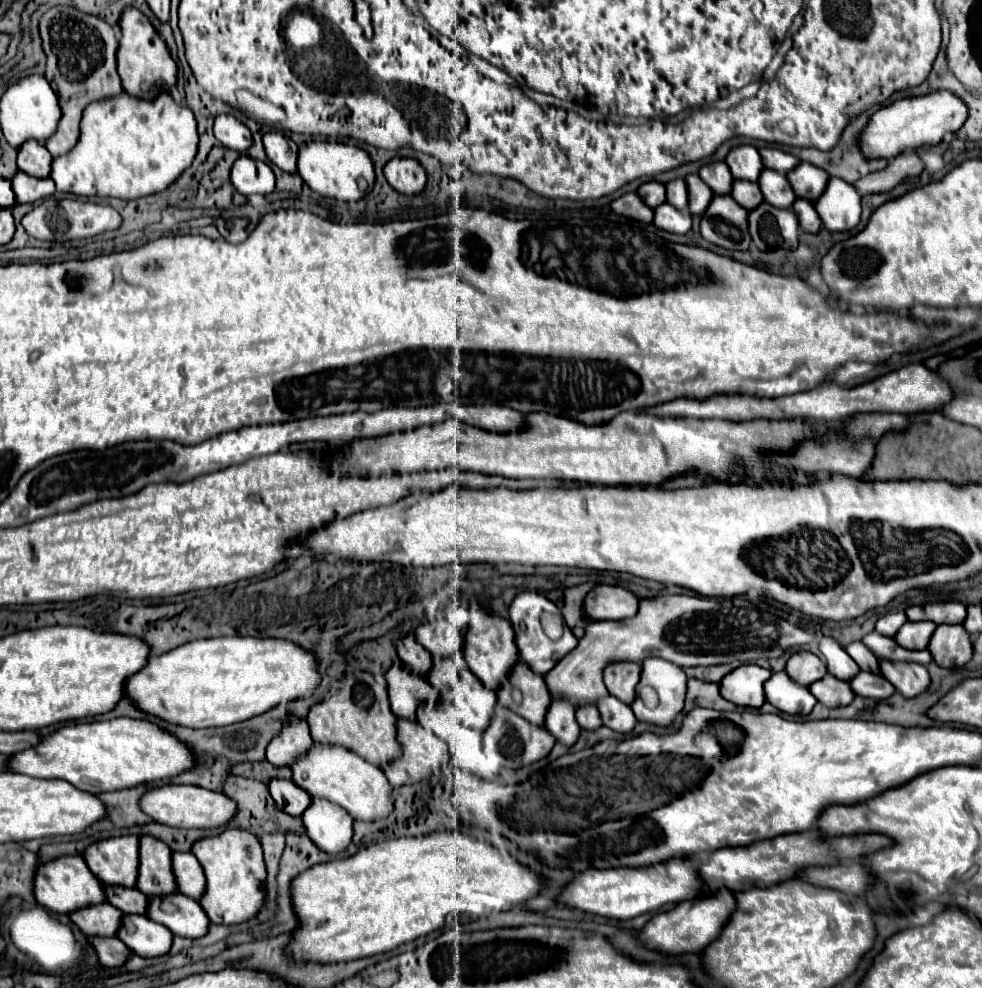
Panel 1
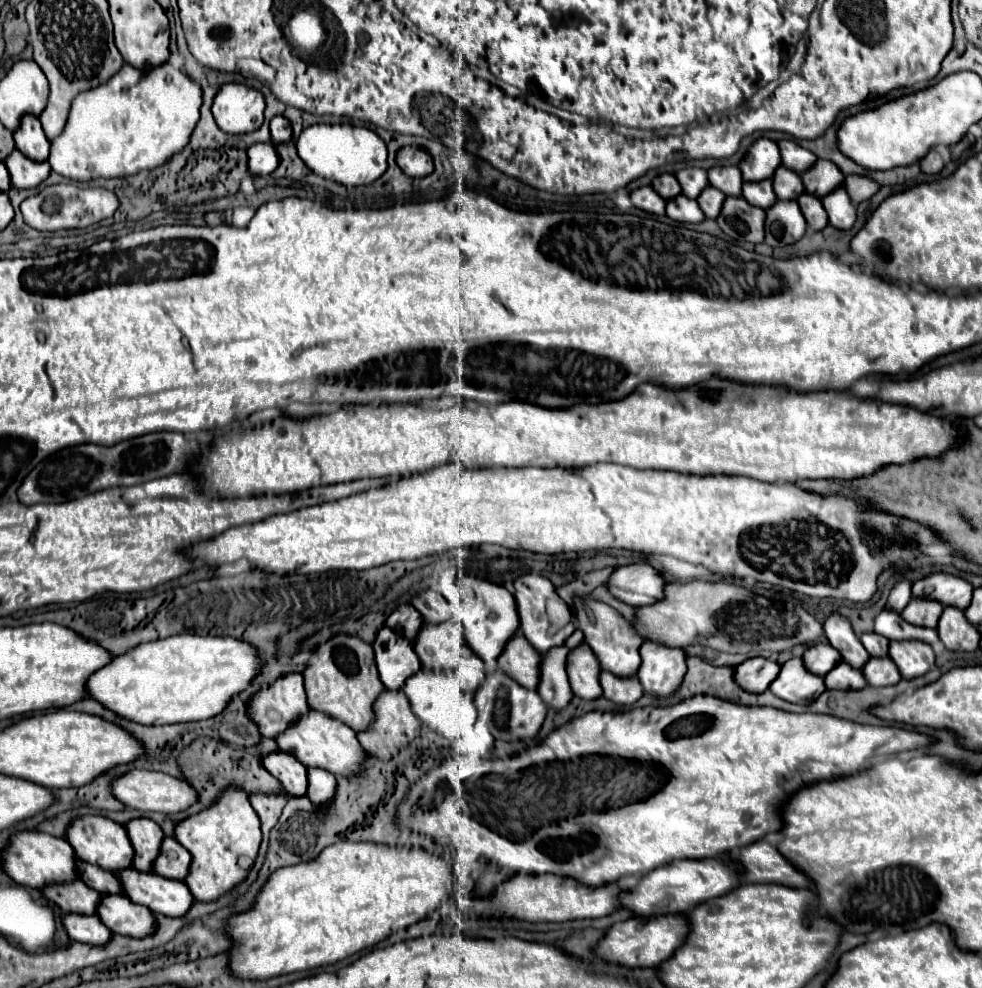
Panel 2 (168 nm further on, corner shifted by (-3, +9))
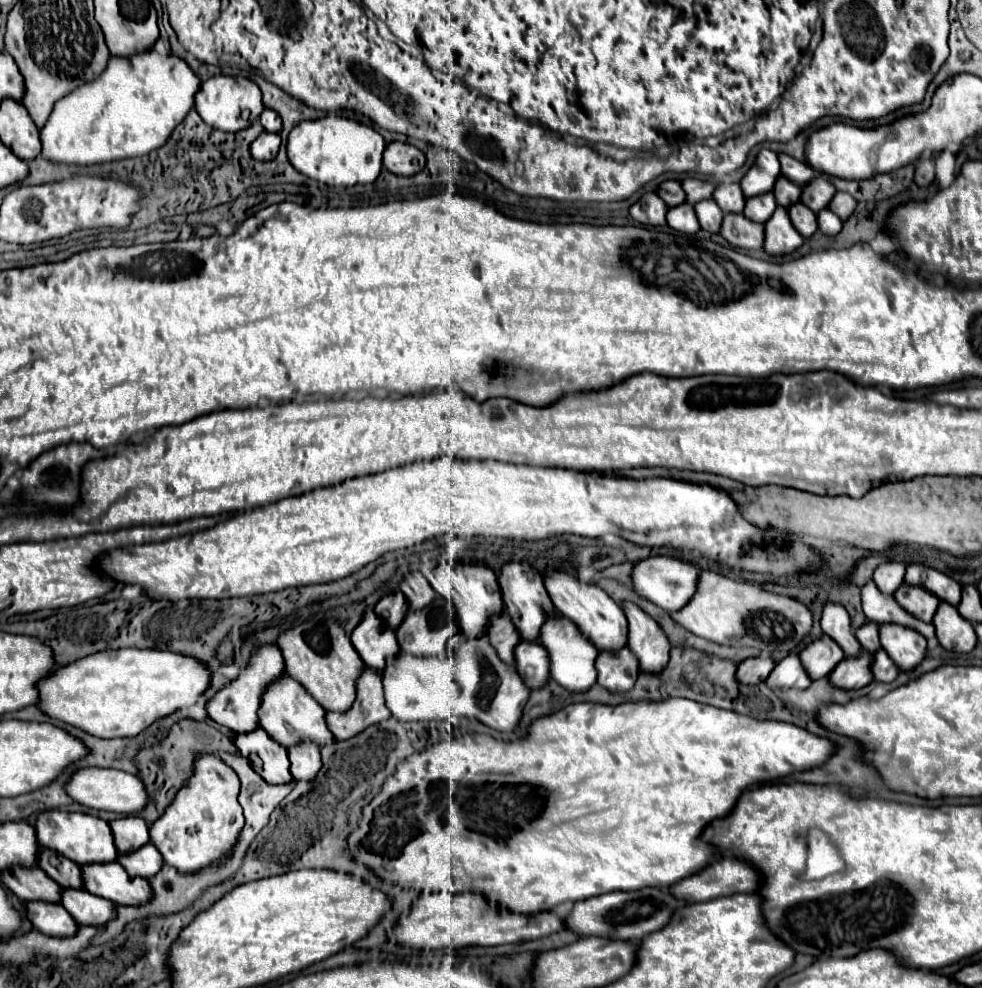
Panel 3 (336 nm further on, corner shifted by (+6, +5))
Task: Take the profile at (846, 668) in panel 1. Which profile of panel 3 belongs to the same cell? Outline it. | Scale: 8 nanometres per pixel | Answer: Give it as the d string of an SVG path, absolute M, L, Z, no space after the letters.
M827 603L821 617L821 629L829 635L845 653L845 657L857 657L861 653L861 645L851 631L851 619L843 605Z

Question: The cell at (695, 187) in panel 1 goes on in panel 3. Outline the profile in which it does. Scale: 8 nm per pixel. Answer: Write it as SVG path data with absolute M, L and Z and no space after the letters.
M713 199L697 203L695 205L695 213L697 213L697 219L701 223L701 229L711 231L711 233L719 233L723 211L719 209L719 205Z

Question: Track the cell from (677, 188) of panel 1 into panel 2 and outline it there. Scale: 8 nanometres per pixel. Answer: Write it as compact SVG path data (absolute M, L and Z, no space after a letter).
M688 167L688 169L678 171L676 179L682 185L682 195L686 195L690 199L696 199L710 185L710 181L706 177L706 171L698 169L698 167Z

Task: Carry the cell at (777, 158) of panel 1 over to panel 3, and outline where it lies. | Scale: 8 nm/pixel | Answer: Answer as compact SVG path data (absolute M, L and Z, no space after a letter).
M777 153L777 157L779 157L779 163L781 163L781 173L783 173L787 179L791 179L793 183L805 185L805 183L809 183L809 181L815 177L813 167L809 167L807 163L797 161L795 157L785 155L785 153Z

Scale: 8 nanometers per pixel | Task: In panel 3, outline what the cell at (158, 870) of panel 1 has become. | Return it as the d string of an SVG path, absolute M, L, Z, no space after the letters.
M137 815L111 821L109 825L111 825L113 837L115 837L115 847L119 849L119 853L133 853L151 841L149 825L145 821L141 821L141 817L137 817Z

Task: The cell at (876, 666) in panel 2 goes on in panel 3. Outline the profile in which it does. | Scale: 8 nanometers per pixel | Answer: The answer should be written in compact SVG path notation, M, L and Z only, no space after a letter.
M879 649L879 651L873 655L871 673L873 673L873 681L891 683L891 681L899 675L899 669L893 665L893 661L889 659L889 655L887 655L883 649Z

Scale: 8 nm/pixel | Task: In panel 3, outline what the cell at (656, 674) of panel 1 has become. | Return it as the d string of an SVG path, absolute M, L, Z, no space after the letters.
M625 603L623 611L629 621L627 647L635 653L639 669L645 673L661 673L669 663L669 651L671 651L665 633L637 605Z

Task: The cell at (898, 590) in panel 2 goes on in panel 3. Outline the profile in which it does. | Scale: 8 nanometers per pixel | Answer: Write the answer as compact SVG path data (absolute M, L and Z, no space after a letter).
M883 563L875 569L873 581L885 595L893 595L901 585L903 585L903 575L905 575L905 565L903 563Z

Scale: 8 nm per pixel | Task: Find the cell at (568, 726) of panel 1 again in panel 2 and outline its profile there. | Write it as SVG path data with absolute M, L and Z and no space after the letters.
M554 647L542 653L540 661L540 683L538 683L538 695L548 707L562 709L572 699L572 689L566 675L566 655L568 647Z

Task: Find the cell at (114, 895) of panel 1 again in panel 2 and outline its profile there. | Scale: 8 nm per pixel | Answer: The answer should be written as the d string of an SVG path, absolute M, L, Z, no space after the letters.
M76 859L76 867L78 867L78 879L84 881L88 887L92 887L94 891L108 895L108 893L122 893L120 881L106 869L100 869L96 865L90 865L86 861Z

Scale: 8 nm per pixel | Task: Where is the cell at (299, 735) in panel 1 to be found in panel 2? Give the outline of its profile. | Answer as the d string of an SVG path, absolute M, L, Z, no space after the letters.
M286 673L268 685L264 685L258 693L254 693L246 705L246 715L258 725L258 731L264 737L274 739L278 733L282 733L286 727L292 725L292 721L300 719L302 713L306 713L308 703L306 703L306 693L302 685L302 675L300 673Z

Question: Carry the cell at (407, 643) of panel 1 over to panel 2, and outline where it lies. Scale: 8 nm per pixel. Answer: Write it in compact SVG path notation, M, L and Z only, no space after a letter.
M404 603L394 609L392 621L388 623L388 619L386 619L386 625L392 627L396 633L402 633L406 639L414 641L420 627L424 625L424 621L422 621L422 615L410 603Z

